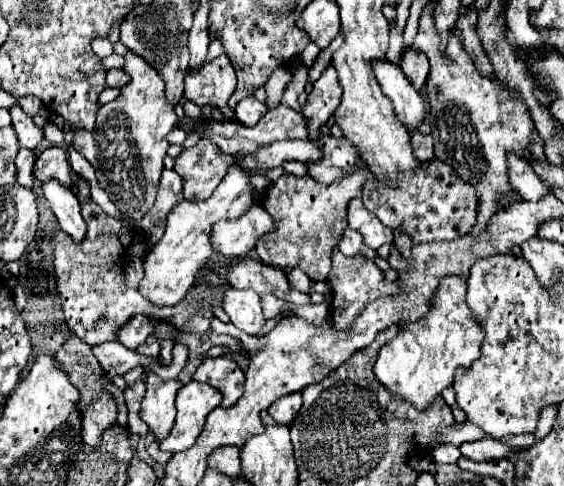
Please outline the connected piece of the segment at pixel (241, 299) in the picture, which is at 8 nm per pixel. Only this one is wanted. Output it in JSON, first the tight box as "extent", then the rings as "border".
{"extent":[222,289,266,335],"border":[[[228,289],[224,293],[222,309],[228,313],[230,321],[248,335],[258,335],[262,331],[262,325],[266,323],[260,297],[252,291]]]}

